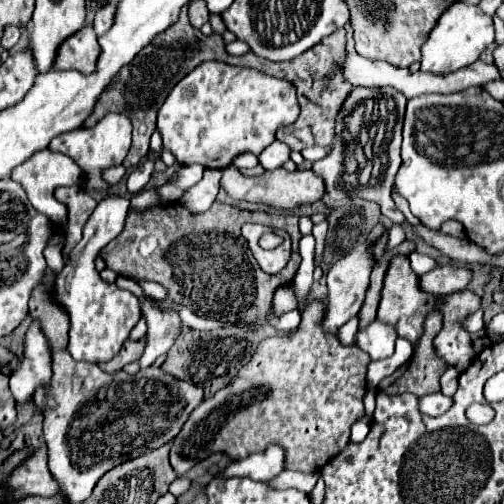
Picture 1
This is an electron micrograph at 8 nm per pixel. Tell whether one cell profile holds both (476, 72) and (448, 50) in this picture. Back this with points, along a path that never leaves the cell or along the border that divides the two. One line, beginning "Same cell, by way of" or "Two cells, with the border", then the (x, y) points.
Two cells, with the border (420, 70), (436, 74), (447, 74), (458, 70), (458, 68), (466, 67), (467, 65), (470, 65), (471, 63), (480, 60)

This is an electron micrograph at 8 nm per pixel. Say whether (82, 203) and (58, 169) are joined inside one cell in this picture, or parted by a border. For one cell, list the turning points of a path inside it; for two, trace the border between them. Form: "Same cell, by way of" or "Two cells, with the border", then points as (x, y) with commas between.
Two cells, with the border (64, 230), (68, 223), (68, 208), (64, 206), (64, 203), (55, 199), (54, 192), (62, 186), (81, 184)

